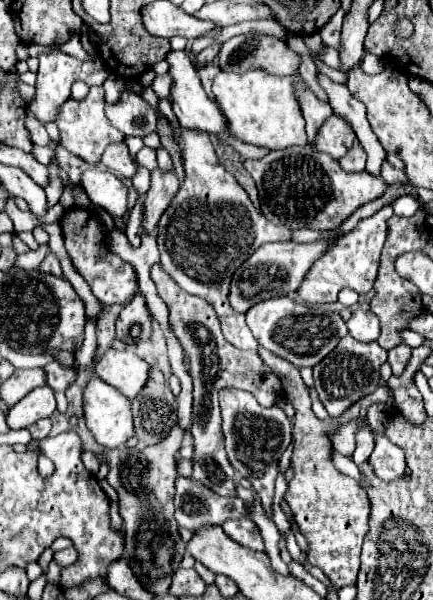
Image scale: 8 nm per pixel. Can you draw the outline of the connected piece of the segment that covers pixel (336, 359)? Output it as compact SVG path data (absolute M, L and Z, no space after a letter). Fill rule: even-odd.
M346 335L338 343L338 347L314 367L314 389L318 391L320 401L324 403L330 417L338 417L348 405L376 391L380 381L378 369L384 361L386 361L386 349L382 349L378 343L360 343L354 337ZM324 367L332 373L332 377L324 377Z

